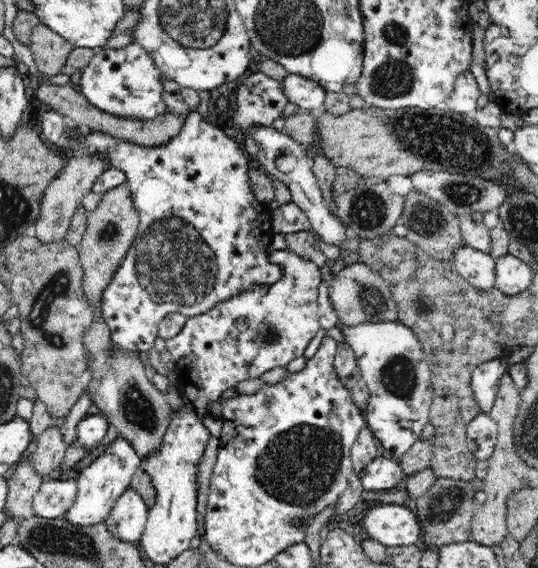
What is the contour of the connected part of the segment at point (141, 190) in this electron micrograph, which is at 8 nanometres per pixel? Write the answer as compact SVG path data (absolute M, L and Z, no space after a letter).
M197 111L187 114L187 119L185 120L183 128L177 133L177 136L171 138L171 140L165 144L142 147L135 143L117 140L106 133L101 134L99 131L89 131L86 135L83 135L83 133L75 134L75 136L68 141L67 146L69 146L73 152L77 149L86 147L87 154L91 154L91 156L103 155L105 161L109 163L109 169L115 168L120 172L125 172L125 184L131 191L133 204L140 218L135 240L133 240L133 244L131 244L127 256L122 260L121 266L119 266L117 272L113 274L113 278L109 280L109 286L105 288L103 296L101 296L101 299L103 299L103 306L101 307L103 307L104 318L106 324L109 326L109 331L111 331L111 339L113 339L113 344L109 346L111 353L115 351L129 351L129 353L133 355L141 351L147 352L150 348L153 348L155 338L158 337L158 325L169 313L178 312L184 314L187 318L199 316L215 307L217 303L229 300L233 295L239 294L241 291L253 285L273 284L281 280L283 269L281 269L281 266L269 262L269 252L267 252L269 244L271 244L271 240L273 240L273 236L275 236L271 224L272 211L267 207L267 203L259 203L251 190L252 187L248 173L255 163L254 161L249 161L247 156L243 154L242 146L229 137L223 130L215 127L210 121L204 120L203 116Z

